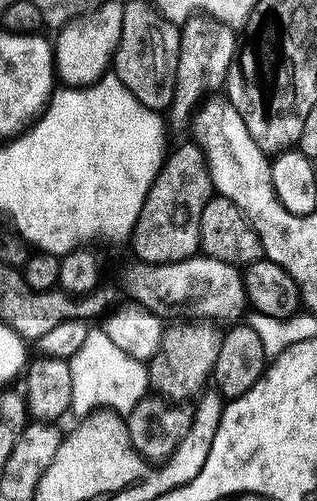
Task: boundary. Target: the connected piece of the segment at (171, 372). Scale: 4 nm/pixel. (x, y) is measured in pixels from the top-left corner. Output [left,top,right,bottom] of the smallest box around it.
[147,322,222,402]

